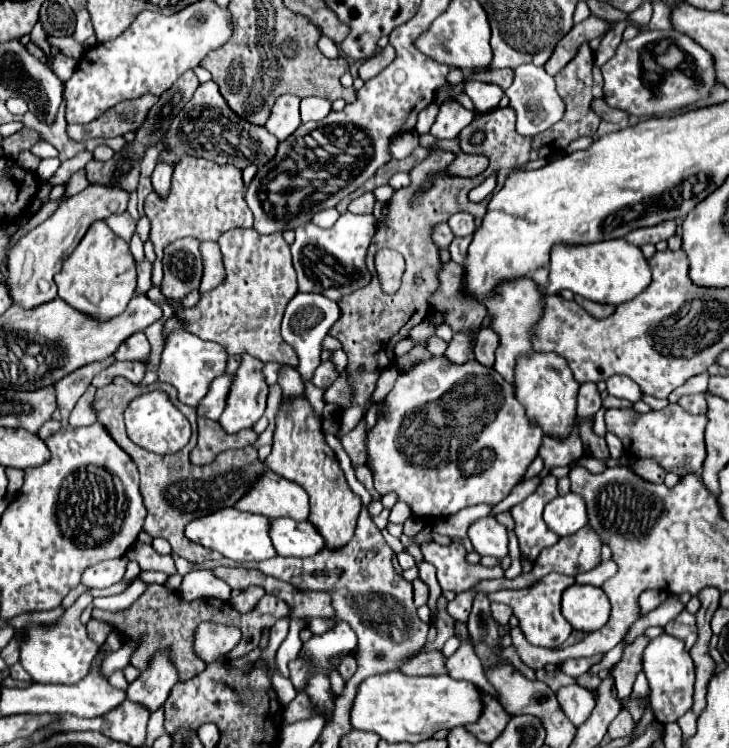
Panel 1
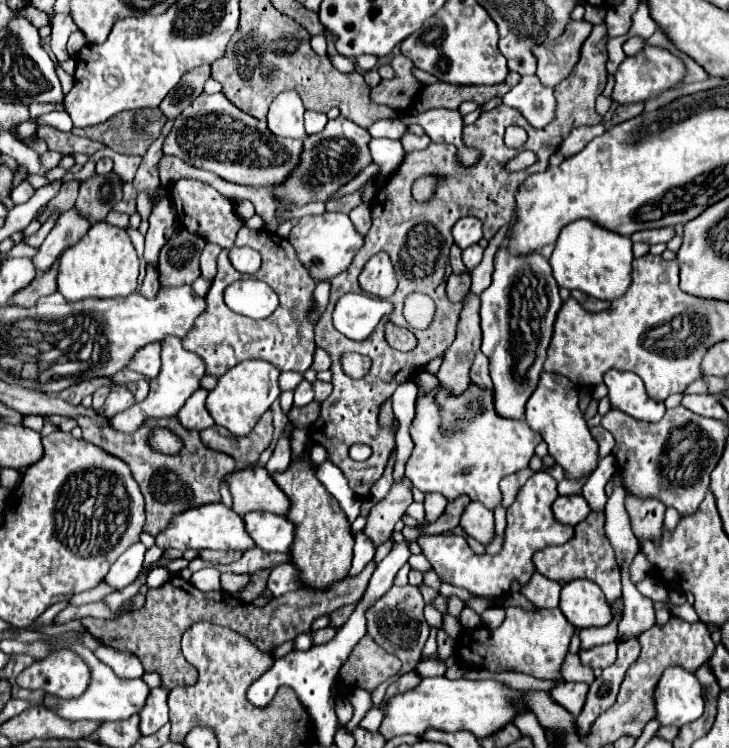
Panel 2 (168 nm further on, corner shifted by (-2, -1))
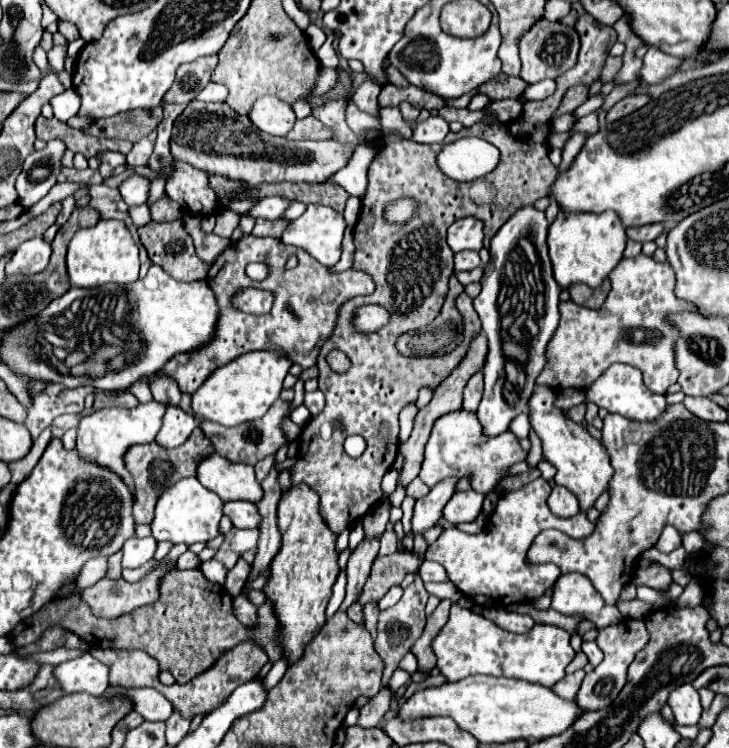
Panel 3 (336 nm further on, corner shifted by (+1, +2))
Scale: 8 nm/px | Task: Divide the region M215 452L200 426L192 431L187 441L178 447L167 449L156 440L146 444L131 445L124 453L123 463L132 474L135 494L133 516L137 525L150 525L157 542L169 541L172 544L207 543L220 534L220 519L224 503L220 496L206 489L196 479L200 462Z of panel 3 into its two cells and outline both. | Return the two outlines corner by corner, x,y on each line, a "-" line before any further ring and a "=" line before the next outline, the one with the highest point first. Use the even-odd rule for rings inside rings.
200,426
192,431
187,441
173,449
167,449
163,445
157,444
156,440
146,444
131,445
131,448
127,449
127,453
124,453
123,463
126,470
132,474
134,482
133,516
137,525
151,525
156,502
157,499
160,499
161,493
180,479
196,477
200,462
213,455
214,452
212,442
204,435
=
196,477
180,479
176,484
169,486
157,499
153,516
152,535
157,542
169,541
172,544
207,543
220,534
220,519
223,516
224,503
220,496
201,485

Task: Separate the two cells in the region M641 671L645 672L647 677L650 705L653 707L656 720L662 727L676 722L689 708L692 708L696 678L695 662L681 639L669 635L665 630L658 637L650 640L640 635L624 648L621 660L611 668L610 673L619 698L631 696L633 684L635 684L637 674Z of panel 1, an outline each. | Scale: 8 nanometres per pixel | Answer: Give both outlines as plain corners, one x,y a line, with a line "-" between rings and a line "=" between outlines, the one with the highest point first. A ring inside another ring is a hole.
666,630
658,637
650,639
642,652
642,671
647,677
650,705
662,727
676,722
692,708
696,678
695,662
681,639
669,635
=
640,635
633,643
624,648
621,660
611,668
615,688
619,698
631,696
633,684
637,674
642,671
642,652
649,643
649,639

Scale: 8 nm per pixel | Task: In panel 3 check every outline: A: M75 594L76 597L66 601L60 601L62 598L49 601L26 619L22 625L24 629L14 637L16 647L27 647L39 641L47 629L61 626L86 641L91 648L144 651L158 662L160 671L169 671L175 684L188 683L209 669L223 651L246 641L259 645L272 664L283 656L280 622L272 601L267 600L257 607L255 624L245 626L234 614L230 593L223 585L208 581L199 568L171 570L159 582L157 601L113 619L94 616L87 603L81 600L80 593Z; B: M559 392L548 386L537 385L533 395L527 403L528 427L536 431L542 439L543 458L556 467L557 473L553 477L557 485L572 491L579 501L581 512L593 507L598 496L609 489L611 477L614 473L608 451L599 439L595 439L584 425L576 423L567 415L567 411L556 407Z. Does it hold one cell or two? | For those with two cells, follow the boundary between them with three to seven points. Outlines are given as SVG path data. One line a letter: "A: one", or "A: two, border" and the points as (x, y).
A: one
B: one

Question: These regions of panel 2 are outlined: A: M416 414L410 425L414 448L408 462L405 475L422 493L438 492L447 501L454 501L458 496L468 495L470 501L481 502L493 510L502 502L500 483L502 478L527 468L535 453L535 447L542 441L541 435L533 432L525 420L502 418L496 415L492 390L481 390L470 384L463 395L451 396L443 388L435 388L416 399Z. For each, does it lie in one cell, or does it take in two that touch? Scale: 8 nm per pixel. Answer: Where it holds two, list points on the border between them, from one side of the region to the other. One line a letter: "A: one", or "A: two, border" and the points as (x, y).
A: one

